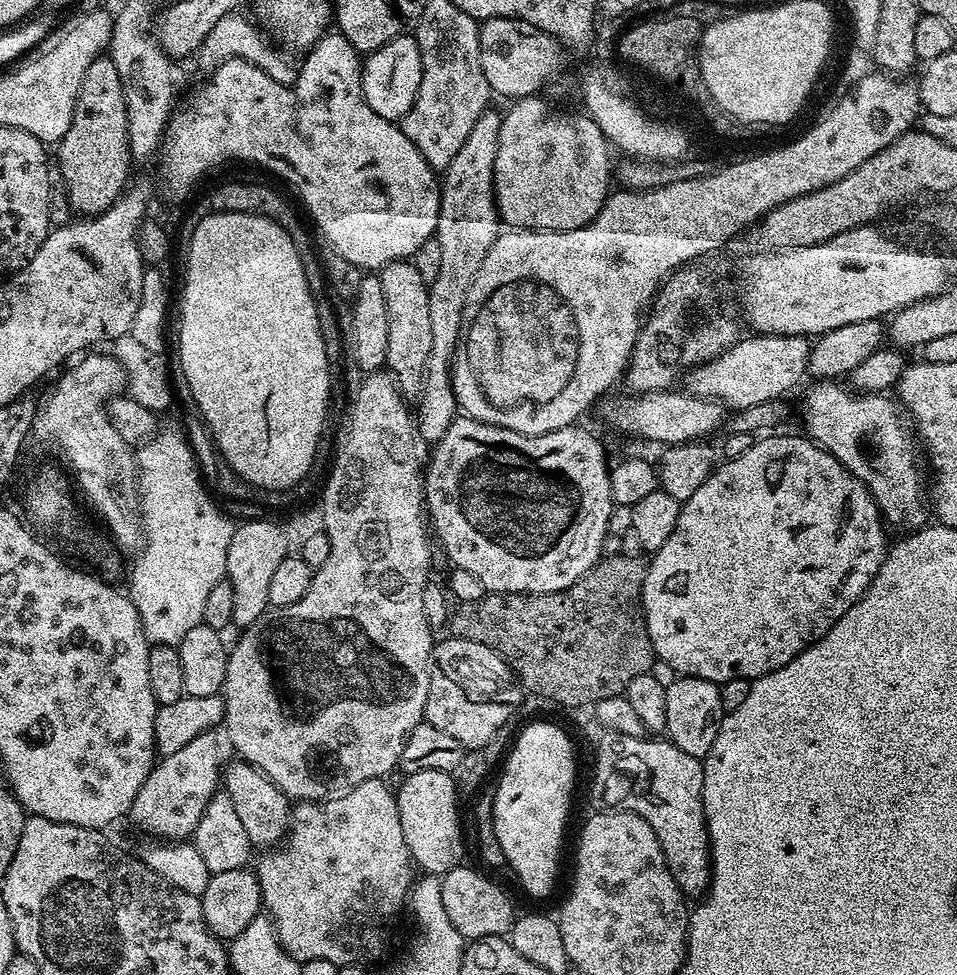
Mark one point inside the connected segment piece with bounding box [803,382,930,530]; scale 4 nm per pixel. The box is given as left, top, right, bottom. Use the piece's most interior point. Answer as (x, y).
(865, 433)

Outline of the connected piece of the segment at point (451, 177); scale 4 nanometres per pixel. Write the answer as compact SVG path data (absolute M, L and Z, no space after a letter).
M489 108L475 122L465 145L442 172L439 220L434 237L441 247L441 269L428 287L432 342L416 409L417 435L429 444L435 444L442 438L458 414L452 384L452 363L460 340L466 294L487 251L504 230L493 182L494 162L497 160L497 146L502 132L501 113Z

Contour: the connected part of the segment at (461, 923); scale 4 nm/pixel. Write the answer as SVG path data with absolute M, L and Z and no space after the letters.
M464 867L451 868L440 877L442 906L446 909L450 922L454 922L454 930L458 930L458 934L462 934L468 942L487 936L507 937L511 933L514 919L511 898L490 877Z

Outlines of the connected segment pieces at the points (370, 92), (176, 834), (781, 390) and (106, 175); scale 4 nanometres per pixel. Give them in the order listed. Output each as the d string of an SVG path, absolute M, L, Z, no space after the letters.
M415 35L399 36L386 42L386 46L367 53L362 60L360 81L366 106L370 106L374 114L382 114L382 118L393 122L403 121L410 106L414 106L414 98L418 98L418 86L422 86L422 54Z
M215 731L198 734L198 738L182 746L182 750L153 764L127 815L134 827L141 828L148 836L161 836L159 839L164 842L184 842L191 837L222 780L222 759L216 735Z
M745 335L720 356L695 365L687 373L687 391L699 399L715 400L732 410L780 400L800 379L805 379L809 347L809 341L803 336Z
M105 54L90 62L82 78L82 90L78 90L70 130L66 130L61 138L58 151L60 176L64 179L68 200L81 217L104 212L125 191L130 165L126 98L122 94L122 82L118 78L118 70L114 70L111 55Z

